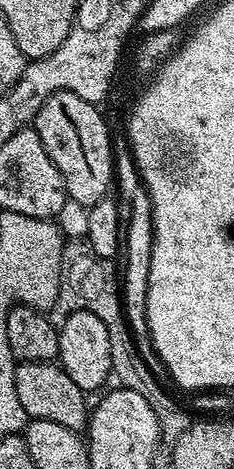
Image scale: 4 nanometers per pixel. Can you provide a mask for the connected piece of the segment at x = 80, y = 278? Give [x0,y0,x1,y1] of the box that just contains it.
[48,238,191,441]

